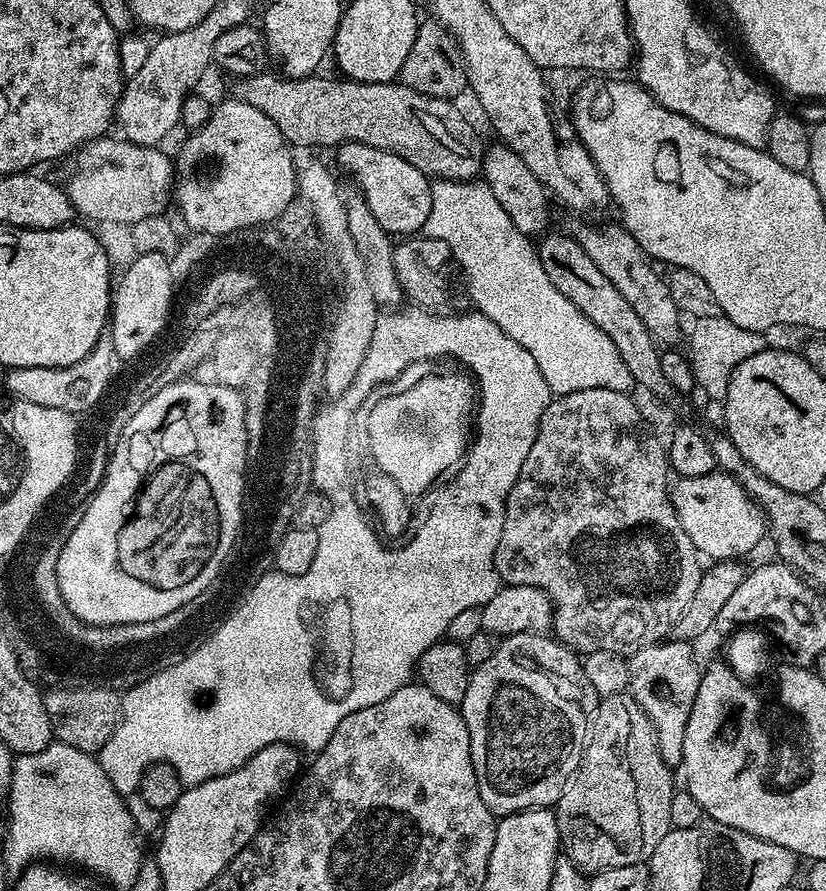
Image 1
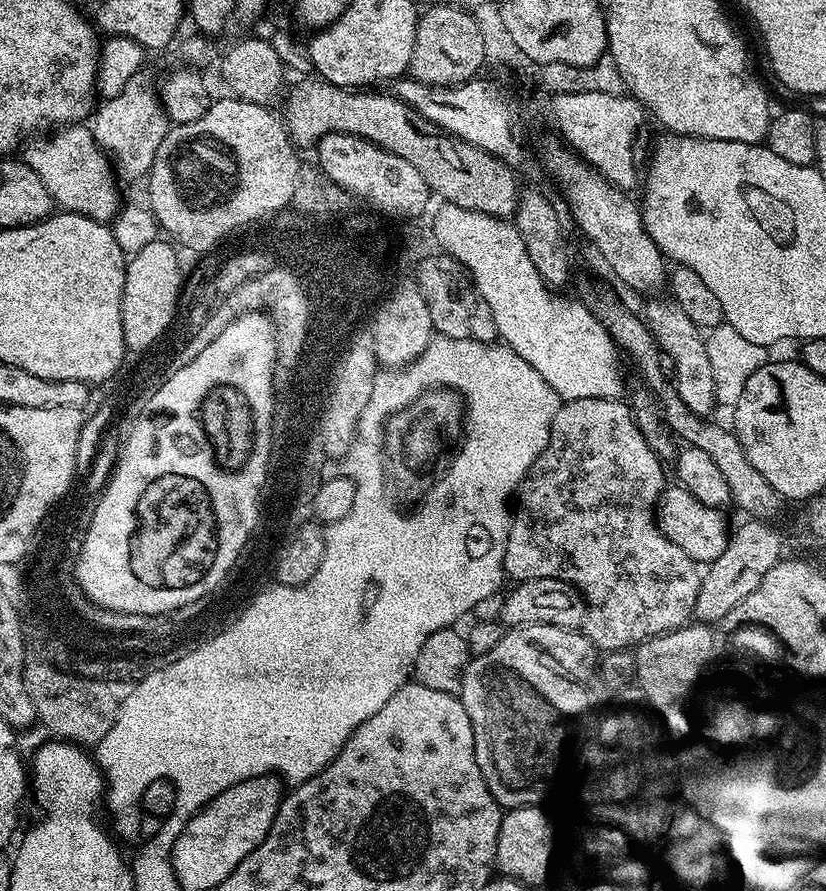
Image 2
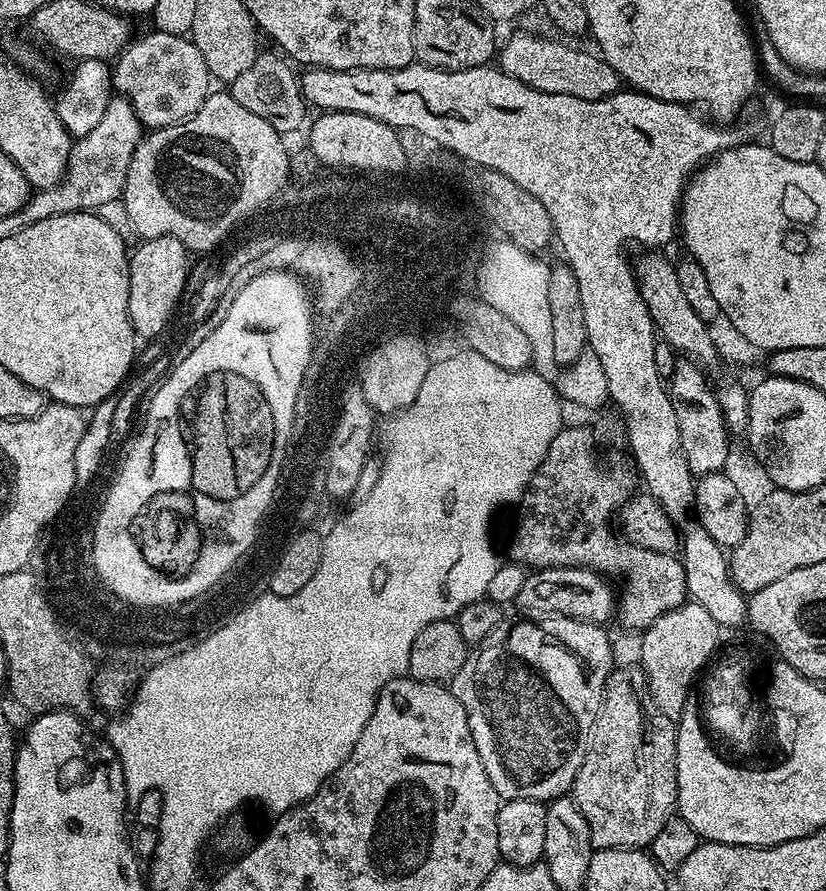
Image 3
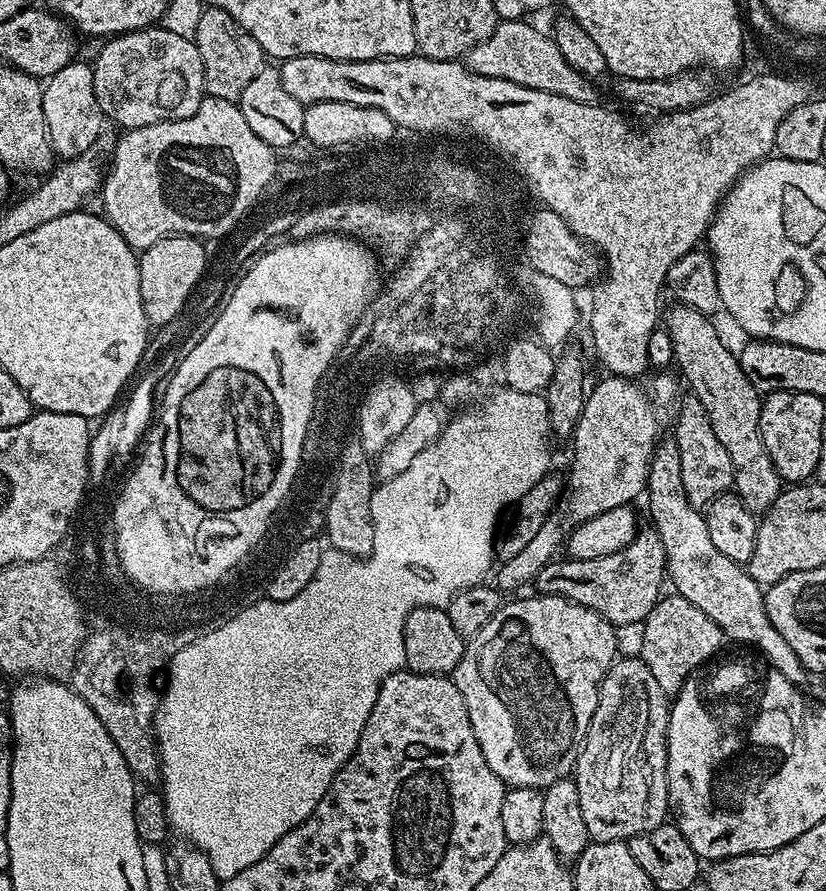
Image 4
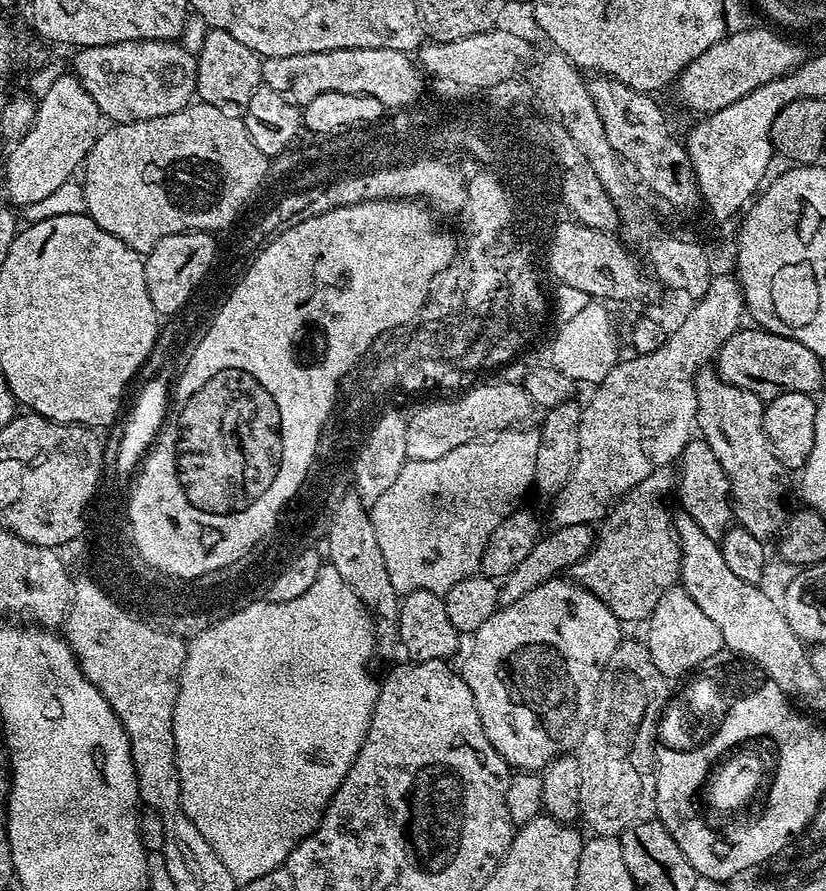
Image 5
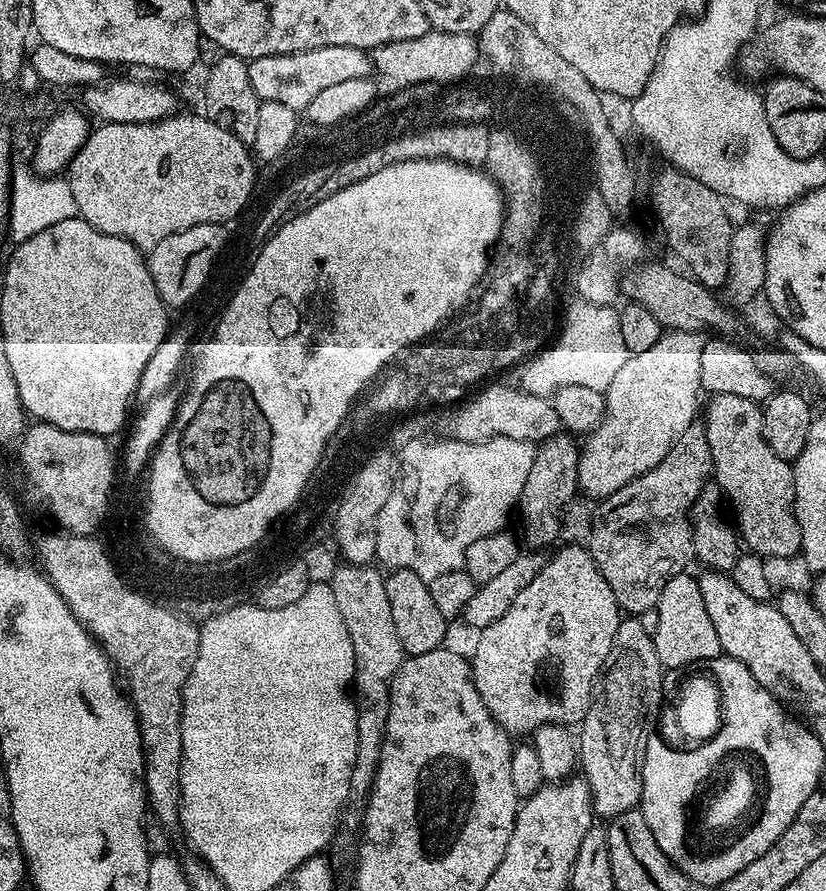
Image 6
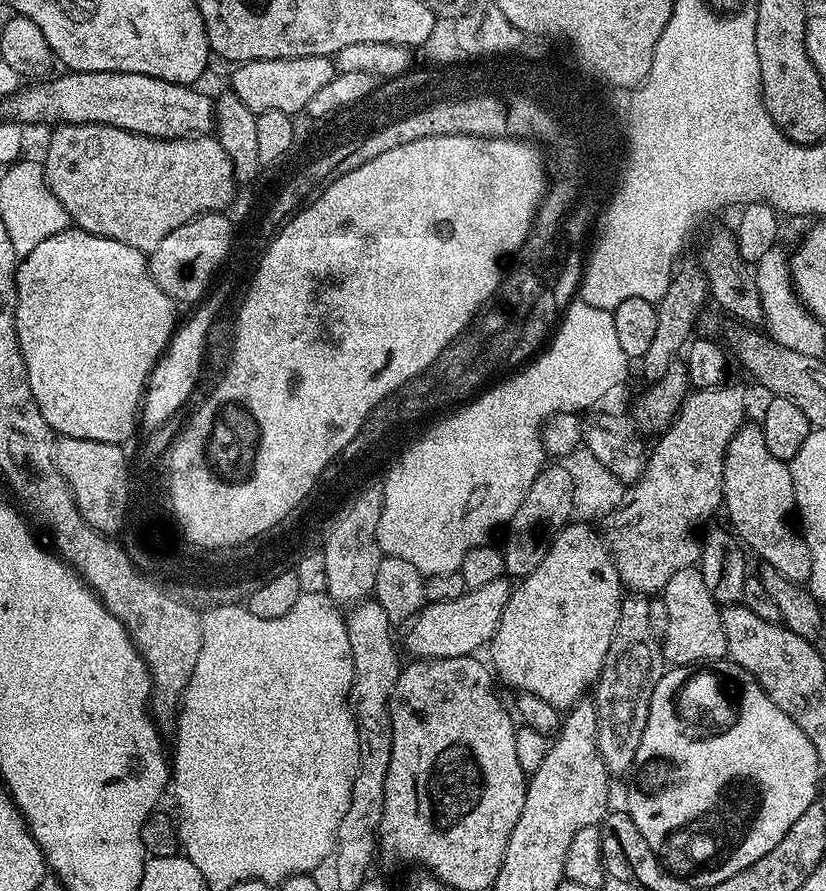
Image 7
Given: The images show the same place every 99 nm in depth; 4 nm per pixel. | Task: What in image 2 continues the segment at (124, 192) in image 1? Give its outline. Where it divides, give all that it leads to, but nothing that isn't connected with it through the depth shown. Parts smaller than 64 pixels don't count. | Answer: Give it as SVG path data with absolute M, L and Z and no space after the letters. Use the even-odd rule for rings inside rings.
M83 123L69 124L53 131L47 138L36 139L40 140L23 149L22 159L34 174L38 174L38 178L42 178L53 201L65 212L77 212L80 216L101 222L115 221L122 208L120 192L112 185L109 157L92 137L91 127Z

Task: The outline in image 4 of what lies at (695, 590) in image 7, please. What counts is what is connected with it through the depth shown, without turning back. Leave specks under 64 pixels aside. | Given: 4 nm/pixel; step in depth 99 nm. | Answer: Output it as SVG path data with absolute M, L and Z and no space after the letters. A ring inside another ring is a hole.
M675 594L661 595L644 624L645 633L639 659L650 666L650 674L654 674L658 686L662 686L665 696L669 698L680 693L688 676L715 657L712 655L719 650L722 641L720 627L706 614L702 614L694 602L686 602L686 598Z

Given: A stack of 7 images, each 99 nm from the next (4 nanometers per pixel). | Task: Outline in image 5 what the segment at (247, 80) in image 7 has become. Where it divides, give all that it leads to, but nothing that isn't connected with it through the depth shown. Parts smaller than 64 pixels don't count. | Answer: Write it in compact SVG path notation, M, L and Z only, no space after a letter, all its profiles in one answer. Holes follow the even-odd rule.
M355 48L354 50L326 50L310 54L290 54L289 56L266 56L260 61L260 78L263 87L274 90L274 94L286 98L286 102L303 106L314 102L318 94L370 94L370 98L378 98L385 109L398 110L403 103L412 100L420 90L420 77L423 71L417 61L409 53L398 50L370 50Z

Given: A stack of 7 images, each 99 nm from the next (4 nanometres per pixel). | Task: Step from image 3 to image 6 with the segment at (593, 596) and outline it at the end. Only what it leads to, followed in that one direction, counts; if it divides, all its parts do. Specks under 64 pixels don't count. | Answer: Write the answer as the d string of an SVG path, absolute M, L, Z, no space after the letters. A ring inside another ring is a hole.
M697 422L688 427L682 438L676 440L670 454L666 454L666 458L662 458L654 470L646 470L622 486L622 490L599 501L597 508L600 509L592 520L592 533L588 536L586 547L625 613L639 614L655 608L666 582L685 571L688 563L693 563L696 547L692 537L692 506L712 475L710 446L706 442L703 423Z

